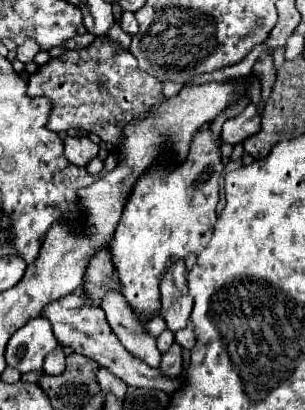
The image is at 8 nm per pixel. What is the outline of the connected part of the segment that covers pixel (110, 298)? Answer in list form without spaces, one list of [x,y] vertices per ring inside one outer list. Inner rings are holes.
[[[108,290],[102,302],[102,310],[106,312],[108,324],[122,342],[122,346],[136,358],[144,360],[148,366],[158,368],[162,354],[156,348],[156,338],[144,332],[142,322],[132,314],[132,308],[128,306],[126,298],[118,292]]]

